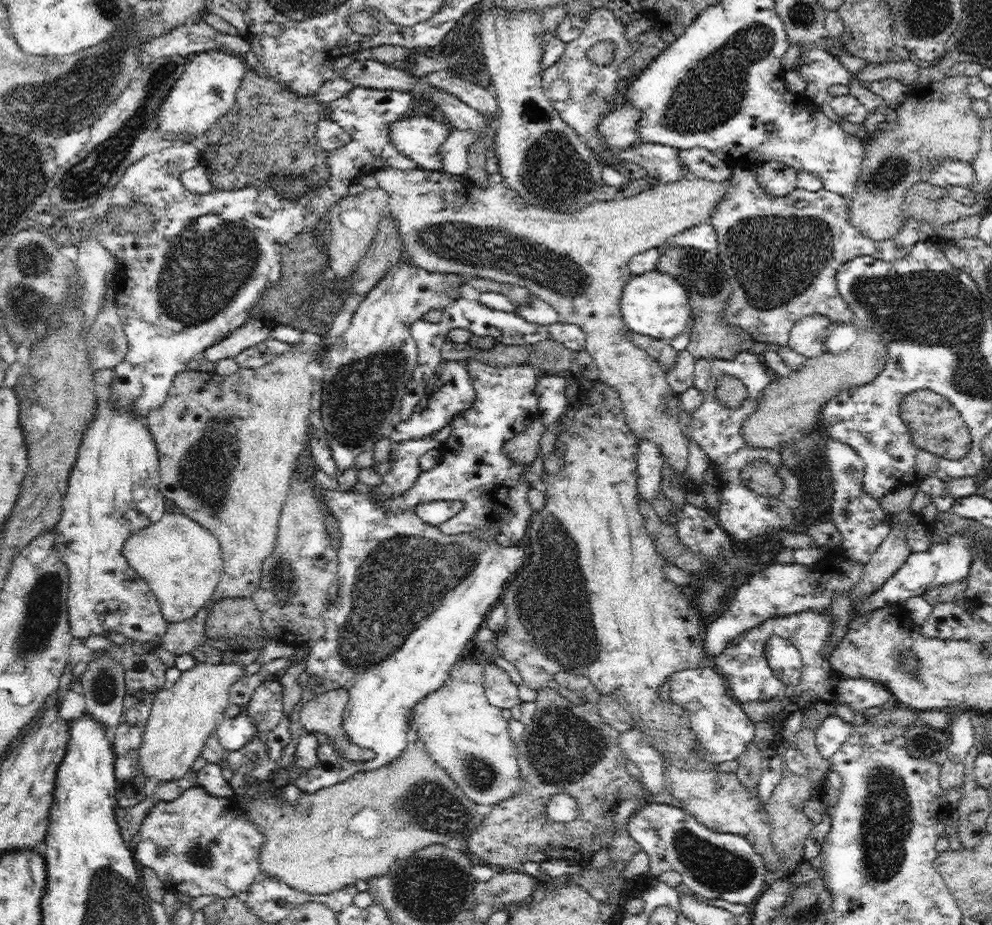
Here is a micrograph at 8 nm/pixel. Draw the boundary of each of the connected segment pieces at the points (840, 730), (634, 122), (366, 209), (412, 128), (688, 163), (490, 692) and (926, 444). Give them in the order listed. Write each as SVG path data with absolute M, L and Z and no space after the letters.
M836 714L826 717L815 734L815 743L820 755L829 759L848 740L853 727L850 722L845 722Z
M629 102L618 103L598 123L603 144L609 152L620 152L622 148L639 141L638 123L641 114Z
M379 186L365 188L358 196L346 195L336 206L328 212L329 225L331 226L330 240L326 253L330 265L330 277L345 279L357 267L357 262L366 254L371 240L376 234L379 219L386 213L389 194Z
M421 114L389 124L391 143L420 168L443 171L438 149L453 127L446 120Z
M706 148L678 150L678 157L687 170L696 174L698 178L712 182L724 182L724 180L730 180L733 174L733 169L727 161L712 154L712 151Z
M491 659L487 661L484 672L484 692L489 703L498 709L510 711L516 704L520 704L518 687L512 683L508 673Z
M930 389L910 392L900 400L900 417L909 427L916 447L950 460L960 460L970 452L973 442L959 410L946 398Z

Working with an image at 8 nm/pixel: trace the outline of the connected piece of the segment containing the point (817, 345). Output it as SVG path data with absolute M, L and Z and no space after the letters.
M811 315L798 320L790 332L789 347L806 359L821 356L830 321L823 315Z

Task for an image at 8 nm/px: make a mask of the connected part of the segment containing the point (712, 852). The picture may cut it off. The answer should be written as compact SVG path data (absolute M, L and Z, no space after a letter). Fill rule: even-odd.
M670 804L641 805L628 818L627 832L648 853L650 862L646 875L651 878L666 870L676 870L692 894L742 905L756 902L766 887L764 859L744 836L712 831L688 812Z

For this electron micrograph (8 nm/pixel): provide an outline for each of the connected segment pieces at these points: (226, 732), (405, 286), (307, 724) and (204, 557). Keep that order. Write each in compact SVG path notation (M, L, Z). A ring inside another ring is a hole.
M245 706L238 716L234 718L223 718L217 724L216 737L218 742L228 751L238 750L242 748L246 742L252 740L256 725L254 721L248 717L248 711Z
M400 260L393 269L384 275L376 287L364 297L364 301L352 318L350 327L337 342L332 343L318 360L323 381L321 396L321 419L323 420L332 456L338 465L339 472L354 466L356 456L374 449L375 444L392 435L392 420L400 420L399 412L405 384L418 366L417 342L411 336L411 326L422 320L430 310L444 310L452 302L458 300L456 291L465 280L460 273L430 272L425 268L414 266L410 260Z
M346 689L330 690L316 695L303 704L299 721L305 732L322 732L329 736L334 744L350 742L342 727L343 712L349 699Z
M165 512L156 524L131 534L123 555L130 567L147 581L169 623L195 616L213 597L224 568L219 540L183 513Z

